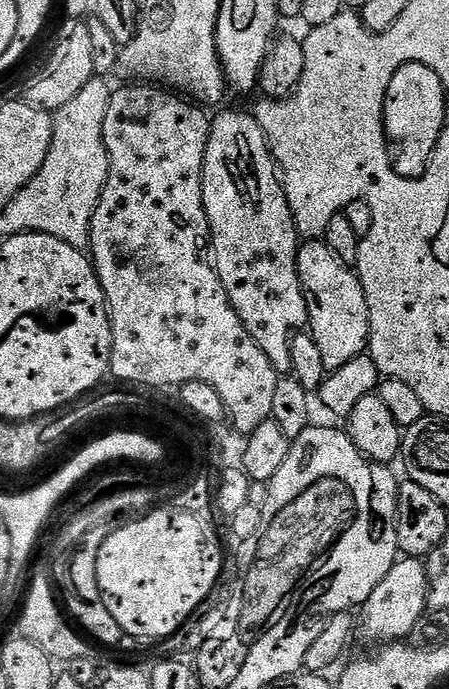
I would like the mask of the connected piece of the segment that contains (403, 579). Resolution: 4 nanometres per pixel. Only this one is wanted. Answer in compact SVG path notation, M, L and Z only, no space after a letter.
M400 558L396 565L374 586L374 594L366 598L359 609L360 636L372 646L383 646L407 641L418 620L425 616L428 602L428 570L420 558Z

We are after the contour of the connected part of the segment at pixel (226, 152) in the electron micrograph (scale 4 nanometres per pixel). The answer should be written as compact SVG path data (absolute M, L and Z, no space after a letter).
M251 111L220 112L211 117L210 123L212 129L204 155L202 194L214 267L226 290L226 298L230 298L230 306L236 311L238 318L242 318L242 326L246 326L250 338L254 338L262 354L270 358L270 366L274 366L278 374L288 374L292 370L292 341L299 333L296 331L303 329L308 322L308 307L296 265L298 233L294 214L284 193L276 159L268 148L268 140L255 115Z

